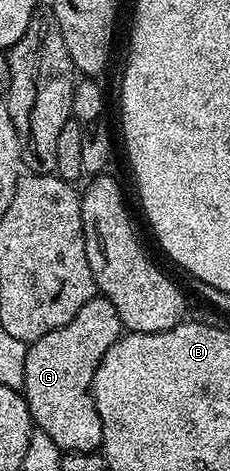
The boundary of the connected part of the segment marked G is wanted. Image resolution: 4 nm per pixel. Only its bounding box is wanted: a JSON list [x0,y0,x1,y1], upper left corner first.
[24,295,122,453]

